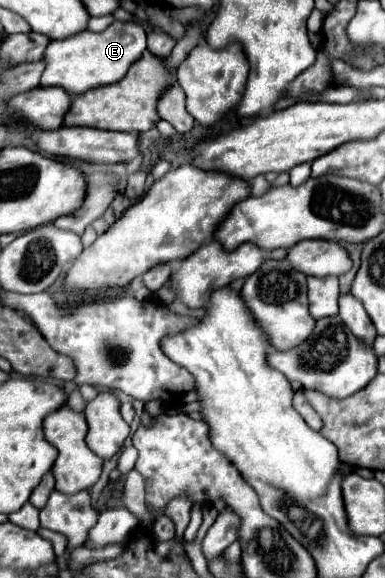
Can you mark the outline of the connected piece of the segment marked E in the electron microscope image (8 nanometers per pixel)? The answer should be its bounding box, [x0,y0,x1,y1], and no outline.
[41,21,147,95]

